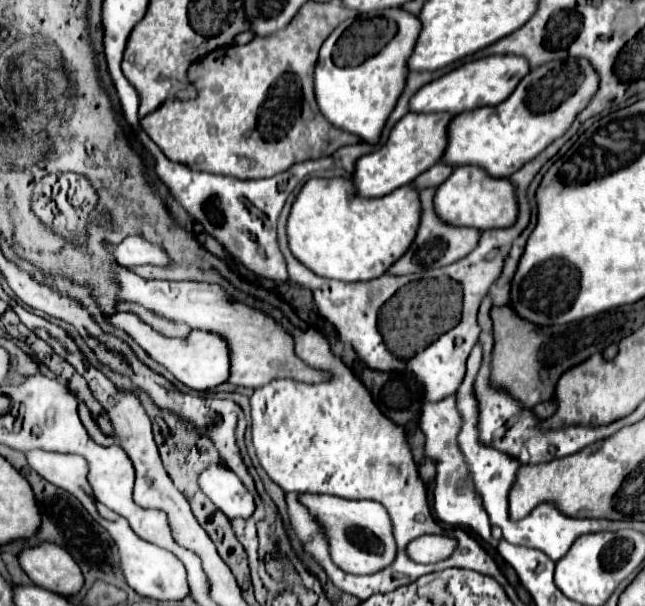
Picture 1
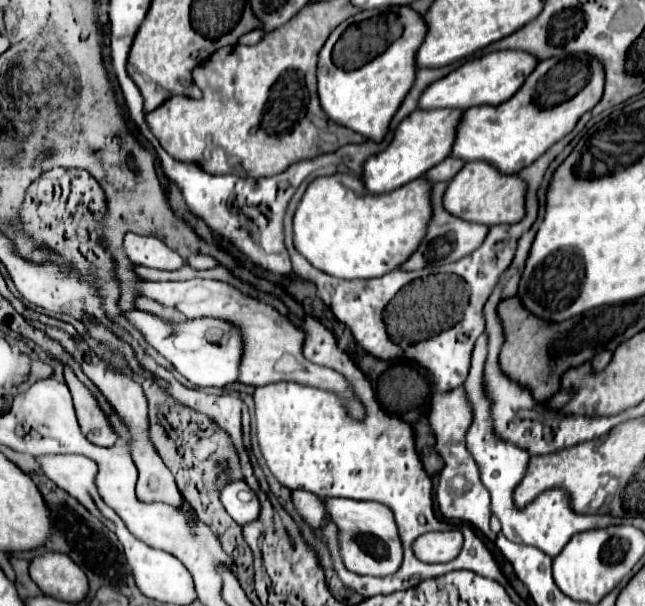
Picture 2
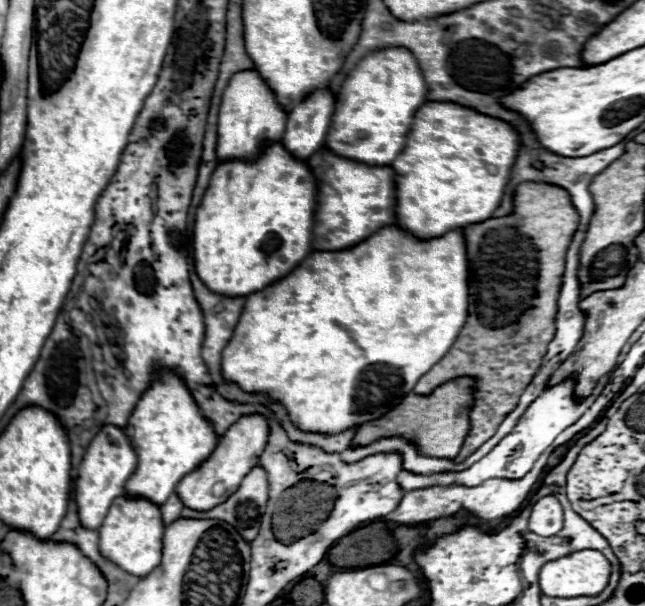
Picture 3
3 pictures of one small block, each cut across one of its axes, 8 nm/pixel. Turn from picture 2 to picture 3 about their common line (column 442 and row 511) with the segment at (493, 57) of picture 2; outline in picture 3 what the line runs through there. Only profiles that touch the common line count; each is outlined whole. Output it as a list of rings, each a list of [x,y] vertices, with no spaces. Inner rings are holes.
[[[104,426],[86,448],[86,454],[78,466],[78,478],[74,486],[74,500],[78,506],[80,524],[88,530],[98,530],[102,520],[106,518],[108,508],[112,502],[124,494],[124,484],[132,476],[136,468],[136,452],[128,444],[124,430],[116,426]]]

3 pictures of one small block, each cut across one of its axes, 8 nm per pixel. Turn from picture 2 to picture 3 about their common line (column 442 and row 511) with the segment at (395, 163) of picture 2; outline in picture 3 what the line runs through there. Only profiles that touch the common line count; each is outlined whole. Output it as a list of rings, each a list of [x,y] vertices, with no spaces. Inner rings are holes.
[[[124,496],[116,498],[112,508],[108,510],[108,516],[104,518],[104,524],[98,530],[100,538],[100,554],[120,566],[124,572],[132,576],[148,576],[162,558],[162,536],[164,536],[164,524],[160,516],[160,508],[156,504],[148,504],[148,500],[136,498],[128,500]]]

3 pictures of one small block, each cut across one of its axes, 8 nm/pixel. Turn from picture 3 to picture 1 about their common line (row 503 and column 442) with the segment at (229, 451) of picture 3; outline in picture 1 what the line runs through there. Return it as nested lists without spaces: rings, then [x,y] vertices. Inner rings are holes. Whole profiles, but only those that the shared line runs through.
[[[454,168],[450,178],[442,182],[434,194],[434,212],[448,226],[476,228],[480,232],[492,228],[508,228],[516,222],[516,196],[508,178],[488,180],[476,168]]]

